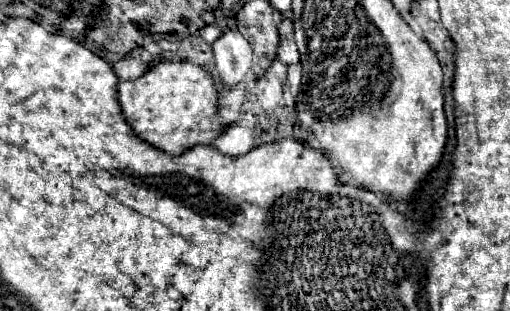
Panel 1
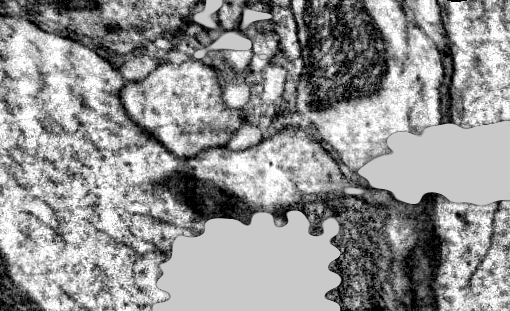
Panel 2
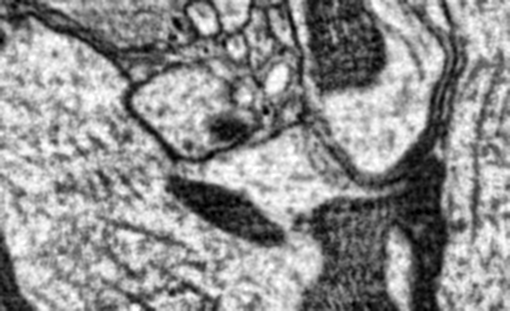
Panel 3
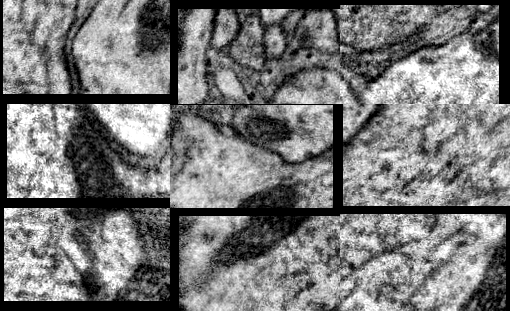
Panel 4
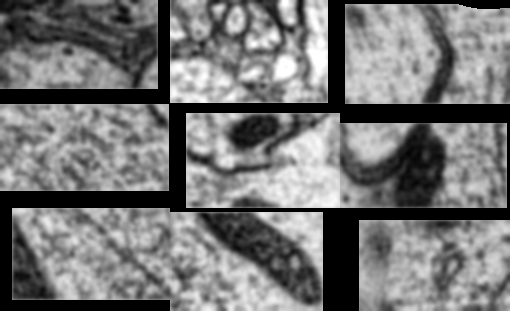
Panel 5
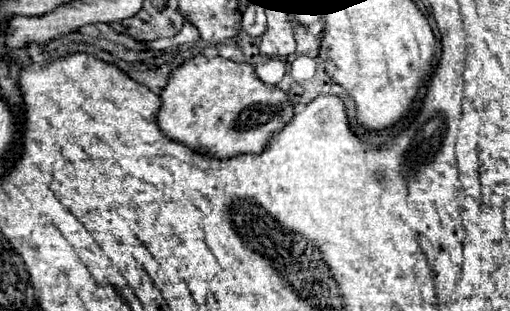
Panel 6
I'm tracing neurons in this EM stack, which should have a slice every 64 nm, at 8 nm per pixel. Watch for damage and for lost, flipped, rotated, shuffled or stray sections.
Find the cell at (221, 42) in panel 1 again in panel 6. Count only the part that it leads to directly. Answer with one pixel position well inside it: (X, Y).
(253, 23)

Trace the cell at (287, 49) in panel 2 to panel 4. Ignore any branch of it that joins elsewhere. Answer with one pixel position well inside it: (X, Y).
(226, 27)

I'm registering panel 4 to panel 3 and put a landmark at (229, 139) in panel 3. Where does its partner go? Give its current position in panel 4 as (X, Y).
(270, 140)

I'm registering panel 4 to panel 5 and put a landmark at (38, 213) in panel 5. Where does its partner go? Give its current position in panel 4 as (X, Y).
(476, 231)

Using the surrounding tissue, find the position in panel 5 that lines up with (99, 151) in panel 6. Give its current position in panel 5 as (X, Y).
(99, 134)

